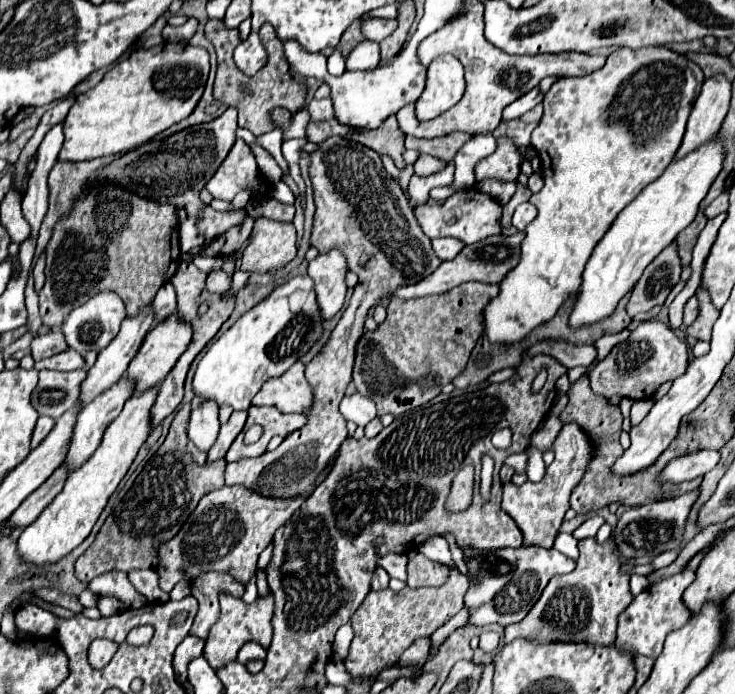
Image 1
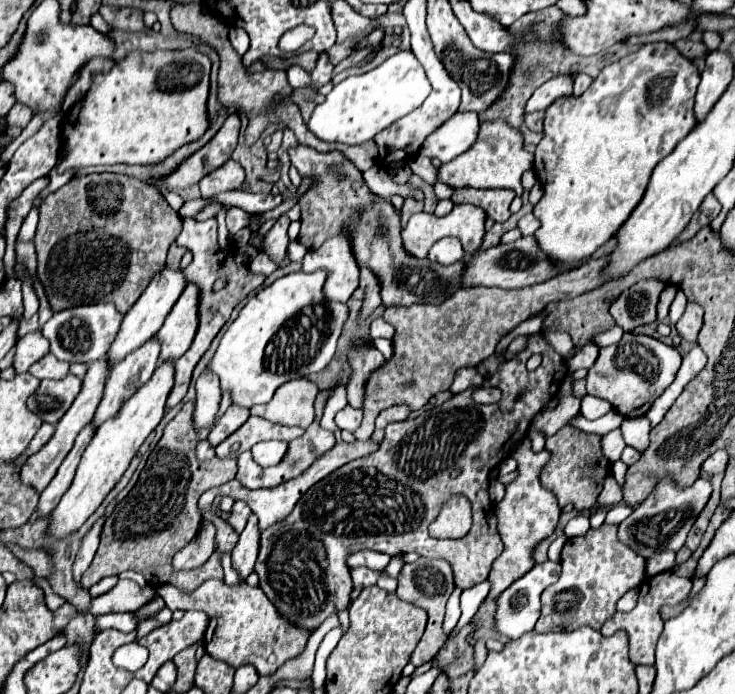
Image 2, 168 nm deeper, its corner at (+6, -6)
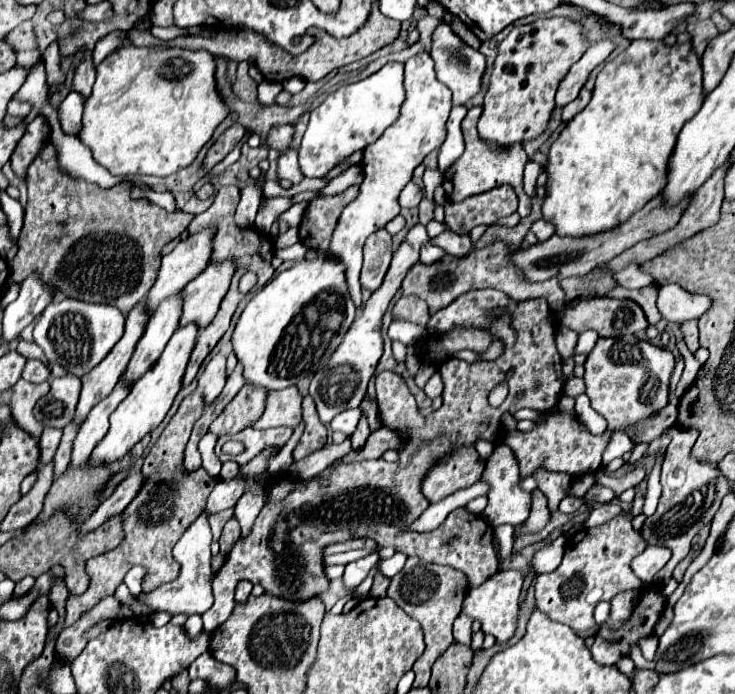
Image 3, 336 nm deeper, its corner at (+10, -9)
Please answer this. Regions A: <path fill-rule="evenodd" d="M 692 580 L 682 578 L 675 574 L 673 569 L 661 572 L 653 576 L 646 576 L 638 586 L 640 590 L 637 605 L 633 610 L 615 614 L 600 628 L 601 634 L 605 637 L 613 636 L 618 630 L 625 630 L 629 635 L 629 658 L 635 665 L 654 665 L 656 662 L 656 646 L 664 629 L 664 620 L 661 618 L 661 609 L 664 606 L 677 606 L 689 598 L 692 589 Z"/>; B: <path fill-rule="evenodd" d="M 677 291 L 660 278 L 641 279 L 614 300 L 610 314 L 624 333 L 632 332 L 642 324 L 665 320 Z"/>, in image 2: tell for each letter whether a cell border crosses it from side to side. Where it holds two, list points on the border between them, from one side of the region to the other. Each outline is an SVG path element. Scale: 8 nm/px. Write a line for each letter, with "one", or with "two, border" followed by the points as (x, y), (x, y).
A: one
B: two, border (666, 285), (660, 292), (656, 305), (657, 318)

